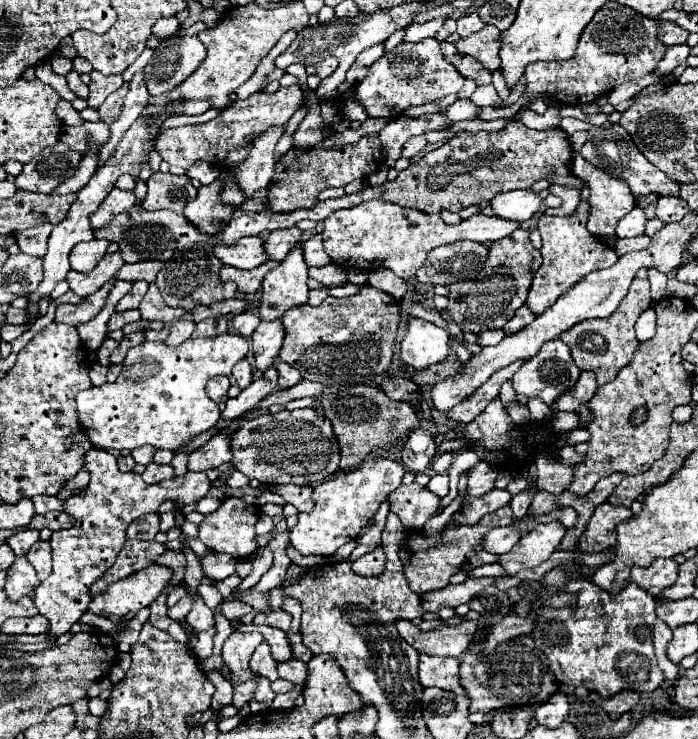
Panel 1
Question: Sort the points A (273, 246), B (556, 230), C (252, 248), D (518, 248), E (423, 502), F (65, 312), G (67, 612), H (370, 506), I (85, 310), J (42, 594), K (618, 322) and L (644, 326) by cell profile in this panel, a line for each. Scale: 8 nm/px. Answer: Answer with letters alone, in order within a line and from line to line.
A
B
C
D
E
F I
G J
H
K
L

